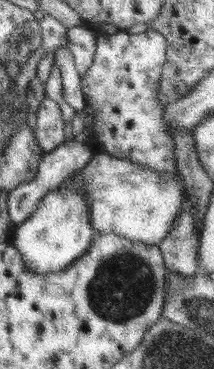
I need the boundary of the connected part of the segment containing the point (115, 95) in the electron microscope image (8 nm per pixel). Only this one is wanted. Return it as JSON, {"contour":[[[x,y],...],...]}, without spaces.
{"contour":[[[152,28],[132,35],[125,31],[112,35],[98,35],[93,63],[82,77],[81,89],[85,96],[85,104],[95,110],[95,135],[92,142],[88,142],[94,153],[103,152],[110,157],[128,159],[173,176],[177,174],[175,144],[173,136],[167,131],[167,122],[163,117],[165,104],[159,99],[159,80],[167,59],[166,47],[166,39]]]}

